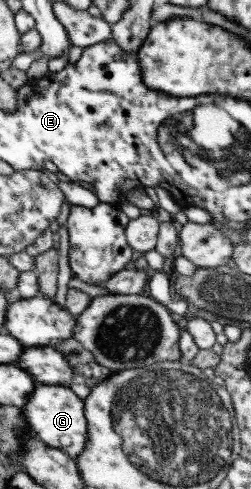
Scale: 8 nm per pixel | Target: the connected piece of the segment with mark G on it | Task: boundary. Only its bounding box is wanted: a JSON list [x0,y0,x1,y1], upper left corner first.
[23,385,86,459]

